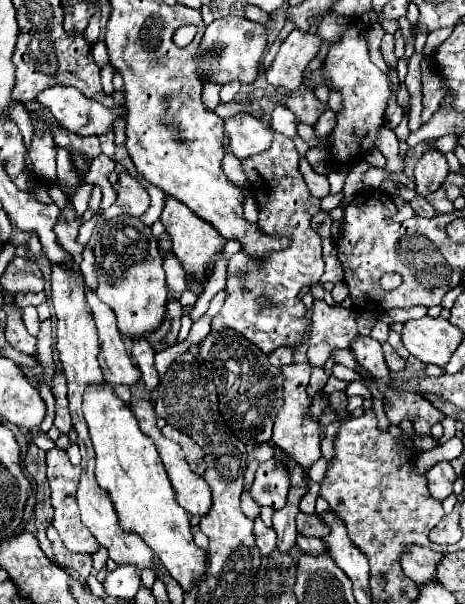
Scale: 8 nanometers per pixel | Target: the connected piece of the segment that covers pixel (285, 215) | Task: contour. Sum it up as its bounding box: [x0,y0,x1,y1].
[212,134,324,354]

